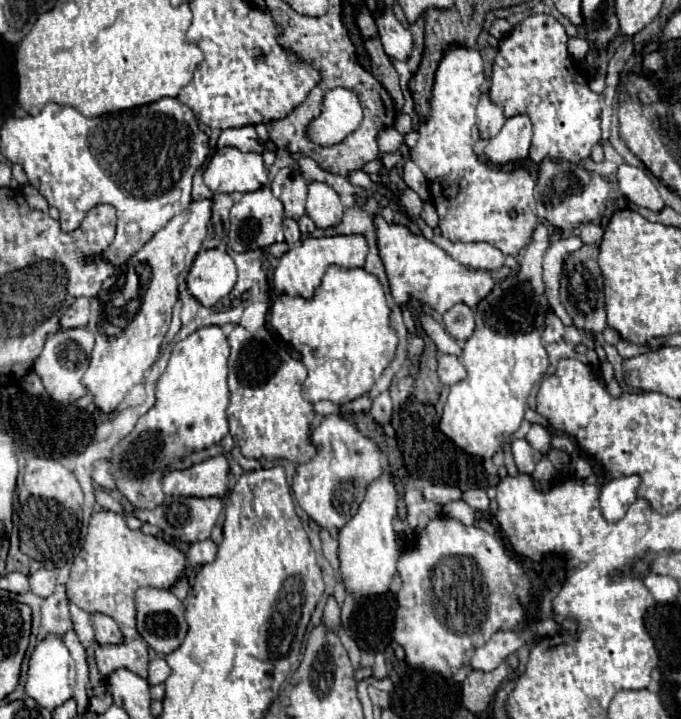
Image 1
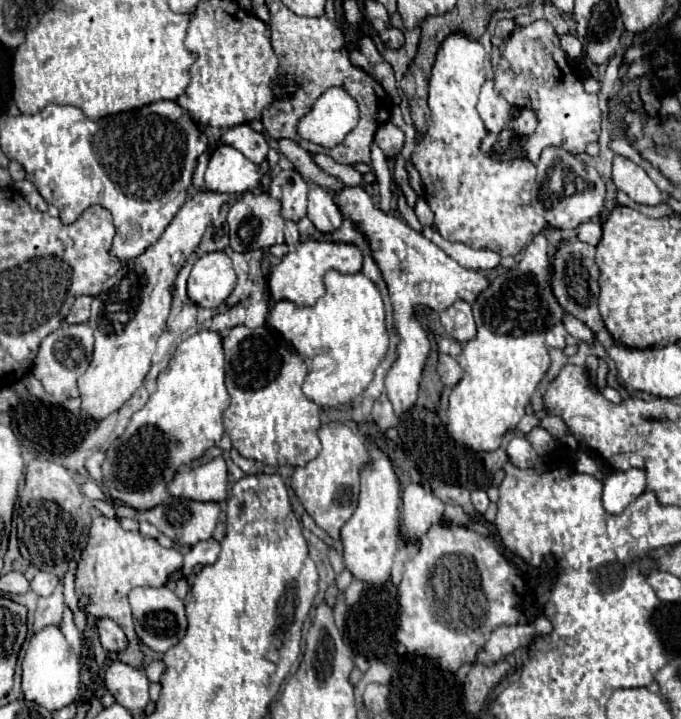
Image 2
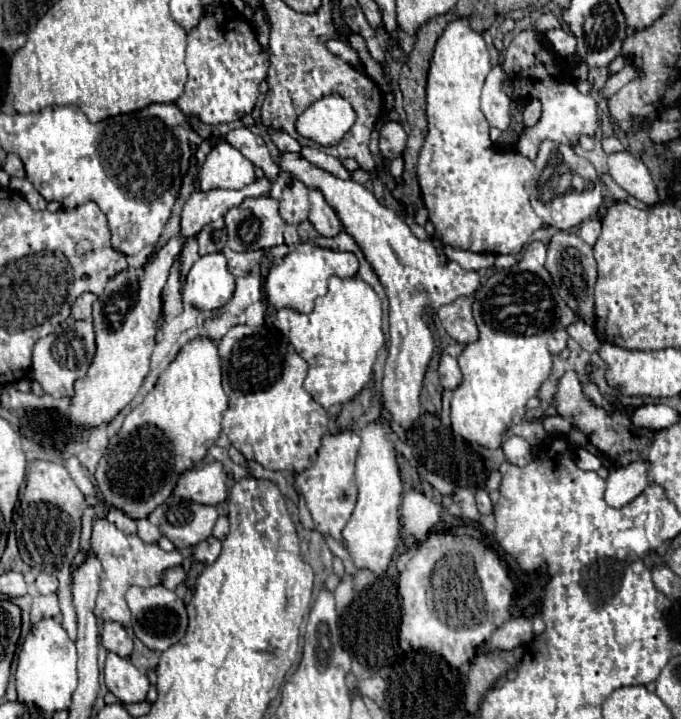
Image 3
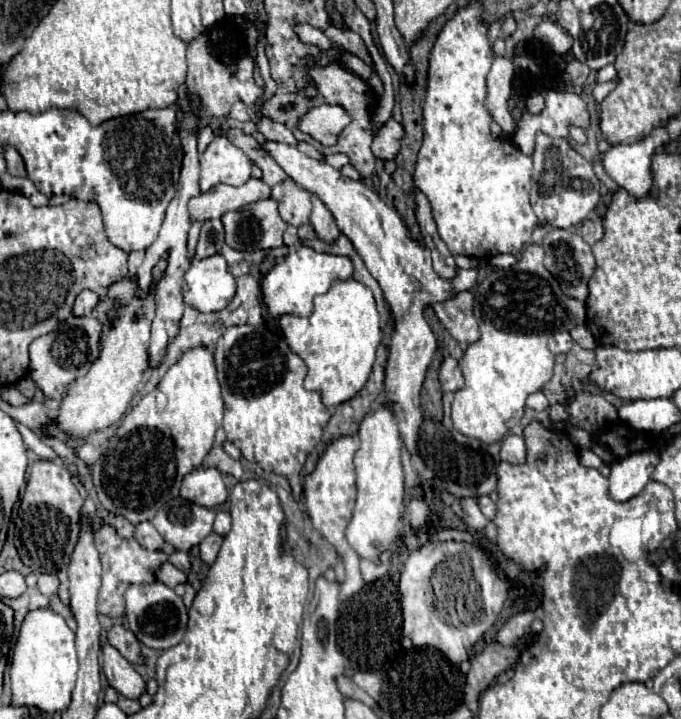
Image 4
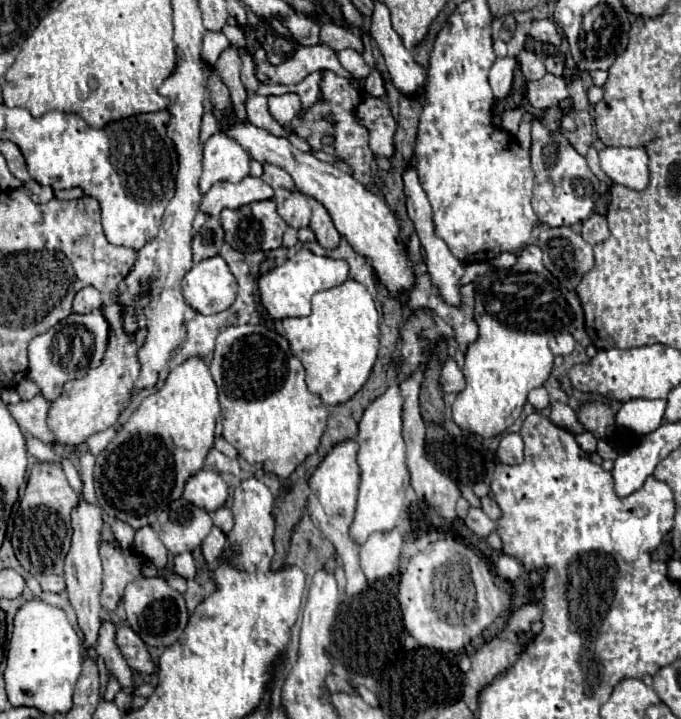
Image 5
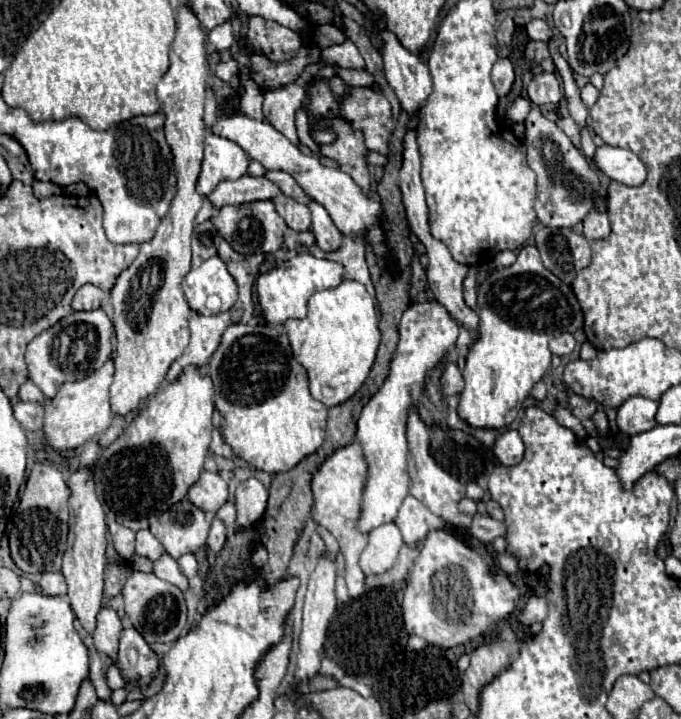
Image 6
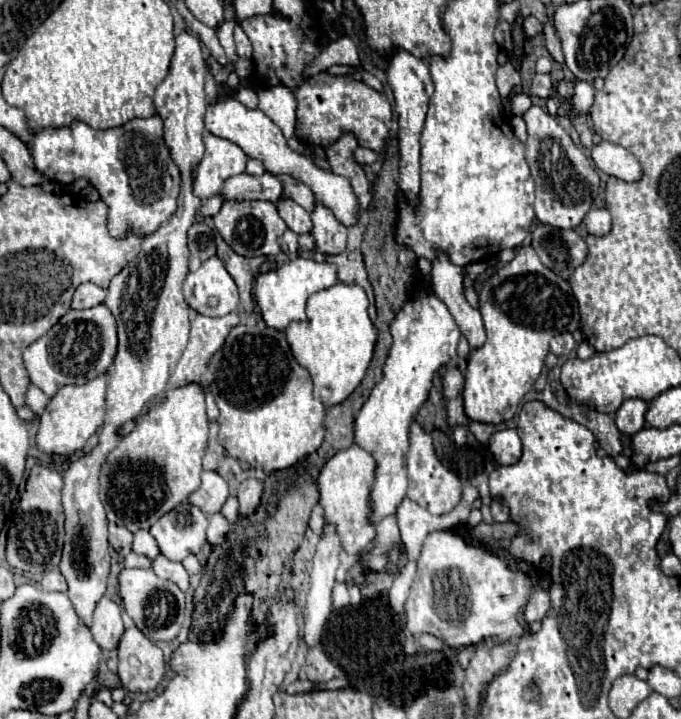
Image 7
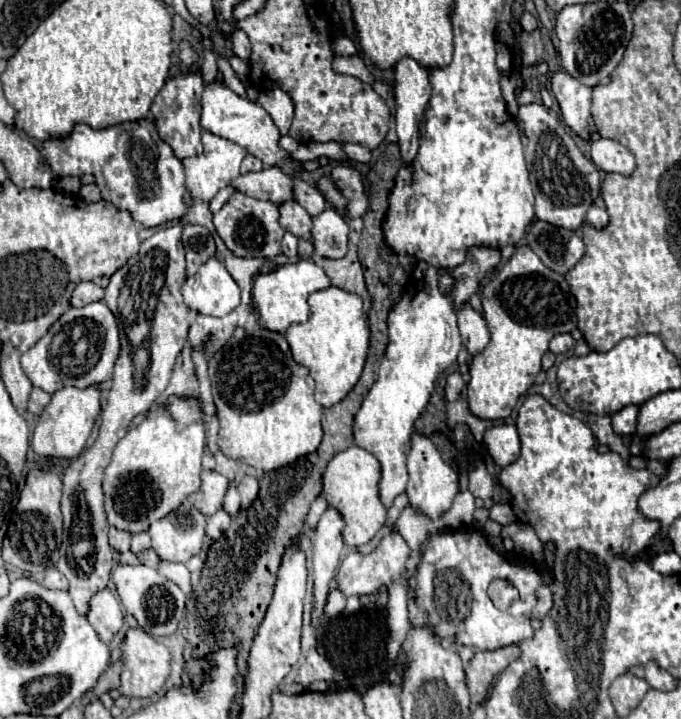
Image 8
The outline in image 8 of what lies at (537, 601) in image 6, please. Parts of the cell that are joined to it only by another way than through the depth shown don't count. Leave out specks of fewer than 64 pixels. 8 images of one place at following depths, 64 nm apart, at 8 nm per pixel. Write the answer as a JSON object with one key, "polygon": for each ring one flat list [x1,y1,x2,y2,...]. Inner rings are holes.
{"polygon":[[540,586,538,588,538,604,534,606,534,610,532,610,530,616,542,620,550,612,550,608,552,608,552,592,550,592,548,586]]}

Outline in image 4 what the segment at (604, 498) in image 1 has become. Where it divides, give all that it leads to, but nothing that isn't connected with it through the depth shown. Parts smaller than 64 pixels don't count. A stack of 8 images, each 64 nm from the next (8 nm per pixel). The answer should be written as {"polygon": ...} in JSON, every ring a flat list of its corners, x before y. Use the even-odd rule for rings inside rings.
{"polygon":[[640,452,612,464,610,472,610,498,626,502,640,494,650,482,650,474,658,464,658,452]]}

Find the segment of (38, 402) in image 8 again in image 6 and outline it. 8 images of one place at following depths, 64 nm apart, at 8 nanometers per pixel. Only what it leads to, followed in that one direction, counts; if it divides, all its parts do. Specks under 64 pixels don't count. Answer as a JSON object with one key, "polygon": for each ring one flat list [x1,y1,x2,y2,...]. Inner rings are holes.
{"polygon":[[26,380,24,386,20,386,20,392,18,392,20,400,30,400,30,402,44,402,46,396,40,392,40,388,32,382,32,380]]}

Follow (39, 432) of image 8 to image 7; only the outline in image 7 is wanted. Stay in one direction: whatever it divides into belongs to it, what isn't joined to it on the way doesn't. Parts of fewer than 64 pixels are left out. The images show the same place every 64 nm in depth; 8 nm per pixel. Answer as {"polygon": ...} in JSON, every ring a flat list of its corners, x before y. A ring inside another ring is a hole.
{"polygon":[[100,374,88,380,82,386,70,384,62,386,56,396,48,402,46,410,40,416,40,430,36,436,36,446,48,454,72,454,82,450,86,440,100,430,106,416,106,374]]}

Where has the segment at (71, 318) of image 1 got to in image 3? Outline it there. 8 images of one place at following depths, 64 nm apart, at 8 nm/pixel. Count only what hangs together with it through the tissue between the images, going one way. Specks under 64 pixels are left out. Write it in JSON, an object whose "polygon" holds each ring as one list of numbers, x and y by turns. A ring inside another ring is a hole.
{"polygon":[[88,292,88,294,82,294,80,298,76,298,76,302,72,304,72,314,70,314,70,318,74,318,74,320,90,318,94,300,96,300,96,296,94,296,94,294,90,294,90,292]]}

